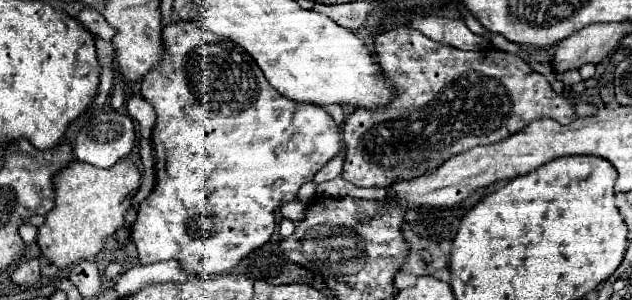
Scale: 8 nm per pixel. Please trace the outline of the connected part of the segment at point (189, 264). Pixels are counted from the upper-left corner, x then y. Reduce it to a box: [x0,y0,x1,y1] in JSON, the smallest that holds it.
[131,19,341,273]

